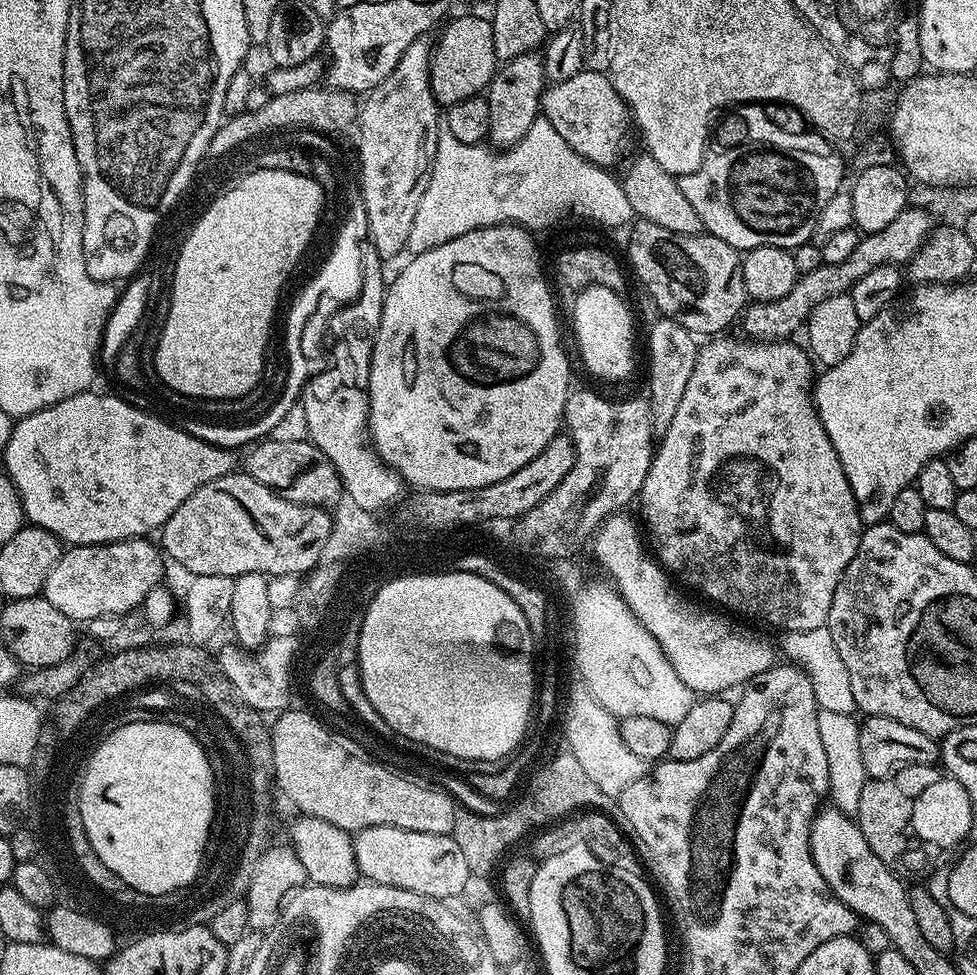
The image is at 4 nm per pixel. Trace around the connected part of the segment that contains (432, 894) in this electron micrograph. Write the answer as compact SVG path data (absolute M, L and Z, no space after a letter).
M372 826L355 833L352 845L357 873L374 884L414 890L414 894L448 902L470 881L466 857L450 834L422 834L398 826Z

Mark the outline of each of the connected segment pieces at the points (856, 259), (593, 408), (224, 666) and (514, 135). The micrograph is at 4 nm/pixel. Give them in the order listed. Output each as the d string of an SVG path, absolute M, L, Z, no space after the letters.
M906 207L890 226L877 232L861 235L858 246L854 246L850 258L837 264L820 264L818 270L803 273L797 280L794 290L786 294L786 298L778 298L765 304L749 303L742 313L742 324L749 337L757 342L766 340L787 340L795 337L795 332L805 327L812 307L831 296L842 296L851 293L854 282L866 278L870 270L878 270L878 266L894 264L907 265L908 261L918 254L918 250L926 242L926 238L934 227L934 217L924 208Z
M572 390L564 407L563 423L576 448L576 461L570 474L558 482L558 498L576 502L596 496L596 516L604 519L598 520L598 527L602 527L605 520L623 513L627 509L624 507L637 499L652 465L654 437L647 399L607 400L596 392Z
M276 636L265 640L264 645L249 650L229 642L218 655L218 667L232 683L234 690L248 705L262 714L279 714L289 707L288 699L294 696L292 659L296 656L296 640L292 636Z
M540 54L507 60L492 75L486 89L486 99L490 106L488 140L497 149L512 148L522 138L526 138L526 130L530 130L530 126L534 126L534 122L541 115L540 98L546 83L544 57Z

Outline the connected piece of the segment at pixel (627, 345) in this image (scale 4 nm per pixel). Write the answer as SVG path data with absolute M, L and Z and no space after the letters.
M590 286L579 289L575 293L576 301L572 304L572 332L576 335L580 360L588 367L589 374L600 380L624 380L636 368L636 332L632 329L632 312L620 295L614 288Z

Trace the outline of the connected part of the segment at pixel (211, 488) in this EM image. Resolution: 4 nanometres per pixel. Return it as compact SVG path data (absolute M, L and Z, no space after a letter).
M237 470L231 472L228 476L214 478L214 482L206 482L206 486L194 490L194 494L190 494L190 498L186 498L186 502L182 502L182 506L178 506L178 510L174 510L174 514L170 514L170 518L164 523L164 527L158 533L158 544L162 549L163 555L171 563L173 560L174 563L181 564L193 577L200 575L222 575L235 578L247 572L263 572L269 578L273 576L308 574L317 567L322 546L325 546L326 540L330 537L332 519L333 513L331 511L290 502L286 498L282 498L278 493L273 492L271 488L266 487L262 482L254 482L254 478L250 478L243 470Z

